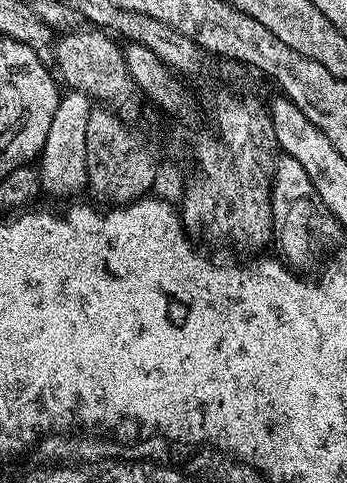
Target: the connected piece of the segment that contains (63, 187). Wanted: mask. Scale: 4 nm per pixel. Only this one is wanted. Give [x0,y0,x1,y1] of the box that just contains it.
[39,90,95,200]

